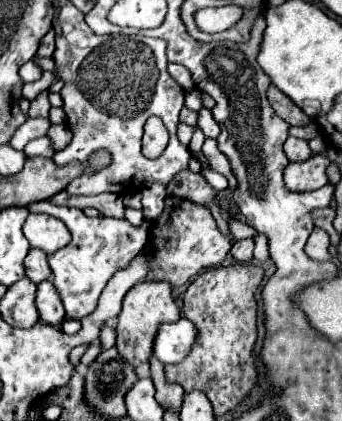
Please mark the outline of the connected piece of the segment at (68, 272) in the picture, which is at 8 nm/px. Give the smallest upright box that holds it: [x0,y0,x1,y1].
[27,200,151,320]

